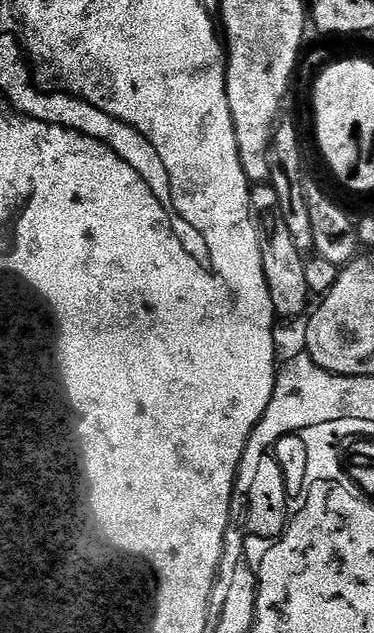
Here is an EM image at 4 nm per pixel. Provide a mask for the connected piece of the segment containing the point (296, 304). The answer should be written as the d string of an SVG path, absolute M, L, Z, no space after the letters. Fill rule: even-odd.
M256 183L250 189L250 203L252 204L252 216L257 229L267 231L262 237L260 250L262 251L262 271L266 271L266 283L270 287L270 299L274 303L274 311L277 318L291 319L303 318L304 308L308 305L310 292L306 283L306 271L304 265L306 257L294 247L294 242L286 228L282 211L279 210L276 188L271 183Z

